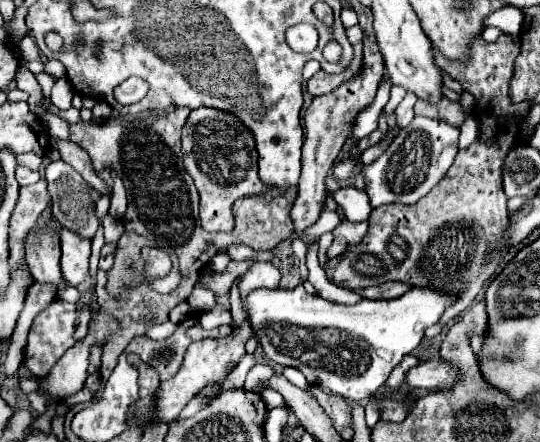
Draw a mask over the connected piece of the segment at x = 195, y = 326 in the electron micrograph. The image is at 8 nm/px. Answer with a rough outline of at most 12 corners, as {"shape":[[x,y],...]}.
{"shape":[[180,323],[166,341],[134,339],[130,347],[168,381],[178,373],[190,343],[230,337],[234,329],[212,331]]}

